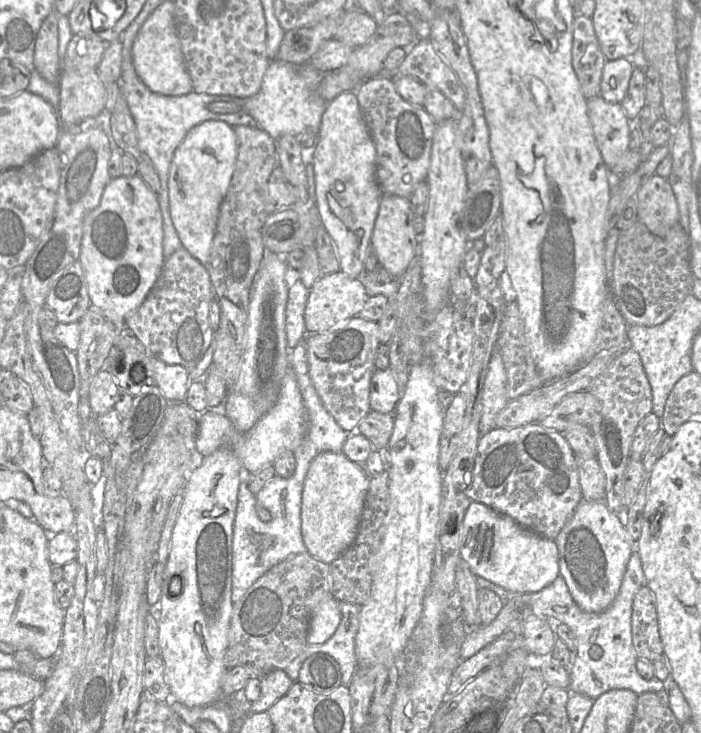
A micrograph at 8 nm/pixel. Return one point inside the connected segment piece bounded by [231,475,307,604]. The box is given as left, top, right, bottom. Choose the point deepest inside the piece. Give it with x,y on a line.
258,546

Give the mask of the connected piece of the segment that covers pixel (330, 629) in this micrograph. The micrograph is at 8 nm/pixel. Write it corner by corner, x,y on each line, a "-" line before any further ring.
333,597
324,598
310,620
308,643
323,644
329,640
341,622
339,602

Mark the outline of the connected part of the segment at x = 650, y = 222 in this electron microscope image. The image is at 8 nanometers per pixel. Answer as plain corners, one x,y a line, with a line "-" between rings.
654,174
636,192
637,221
664,237
679,222
679,210
667,179

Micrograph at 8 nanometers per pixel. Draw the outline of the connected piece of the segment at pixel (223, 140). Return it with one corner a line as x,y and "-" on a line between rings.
219,120
194,126
174,151
168,176
168,200
172,223
182,246
202,265
210,255
221,203
227,193
236,163
233,127

